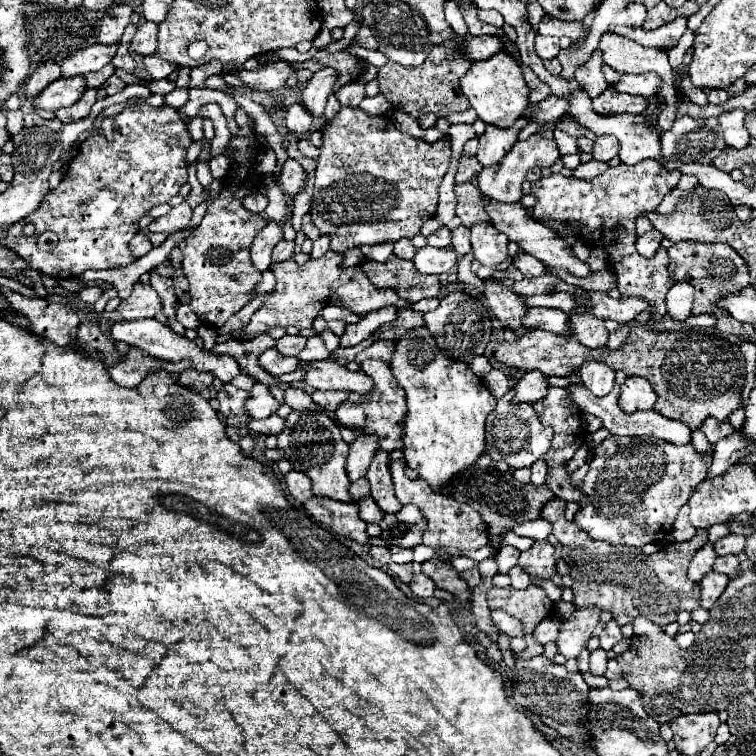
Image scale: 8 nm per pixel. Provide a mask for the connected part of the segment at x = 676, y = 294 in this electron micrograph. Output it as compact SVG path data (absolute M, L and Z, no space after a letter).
M677 282L675 286L669 288L667 292L667 314L673 320L687 320L691 316L691 306L693 306L693 288L687 282Z

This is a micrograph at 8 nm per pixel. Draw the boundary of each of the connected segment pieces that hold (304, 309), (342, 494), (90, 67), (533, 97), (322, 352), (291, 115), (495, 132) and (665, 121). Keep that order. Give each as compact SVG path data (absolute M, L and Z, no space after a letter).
M329 250L319 260L307 260L305 264L297 264L295 260L287 260L283 264L271 264L271 270L277 278L277 286L275 286L273 294L269 296L269 300L251 316L251 322L245 328L241 328L241 334L257 336L257 334L269 332L269 328L275 328L275 326L281 326L281 328L297 326L299 330L313 328L315 316L325 306L331 304L333 294L337 296L337 300L343 308L355 312L357 316L365 316L371 310L379 310L379 308L395 304L399 300L397 290L375 288L359 264L343 266L343 260L345 260L343 254Z
M293 410L285 418L285 430L277 436L277 448L283 450L285 458L291 462L293 470L305 472L313 482L313 494L323 498L333 498L341 502L351 502L349 478L345 472L345 460L349 454L349 444L343 442L339 426L319 410Z
M93 44L87 46L79 52L75 52L73 56L65 58L61 62L61 72L65 78L71 78L75 74L87 74L87 72L95 72L99 68L103 68L105 64L111 62L111 58L115 56L117 46L101 46L101 44Z
M521 64L521 70L523 70L525 82L527 82L529 90L531 90L529 100L531 100L531 102L541 102L541 100L545 100L545 98L549 96L549 88L547 88L547 84L545 84L543 80L539 80L539 78L535 76L535 72L533 72L529 66Z
M319 334L307 338L305 348L299 352L299 360L303 362L313 362L313 360L325 360L329 358L329 350L323 344L323 338Z
M291 104L285 112L285 124L291 132L295 132L299 138L303 138L311 130L313 116L303 104Z
M523 116L519 118L511 128L495 128L495 126L487 126L485 132L479 136L479 152L477 152L477 160L481 162L481 166L493 166L497 164L517 142L517 136L521 132L521 128L527 124L529 120Z
M605 32L601 36L601 42L599 42L599 50L603 52L603 62L609 64L611 68L615 68L617 72L629 72L629 74L645 74L645 72L657 72L663 80L663 88L659 88L659 104L663 108L661 116L659 116L659 128L661 130L669 130L673 126L673 120L671 120L671 104L675 104L675 100L679 100L679 94L675 92L675 74L673 74L673 68L667 60L667 52L665 50L659 50L659 48L645 48L641 44L637 44L635 40L629 40L625 36L619 36L619 34L613 34L613 32Z

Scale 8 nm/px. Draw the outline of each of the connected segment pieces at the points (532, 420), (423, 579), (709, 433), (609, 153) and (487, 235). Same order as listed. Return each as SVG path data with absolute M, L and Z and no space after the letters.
M505 394L501 400L497 400L495 410L487 416L487 426L485 426L487 454L495 462L505 460L511 468L525 468L525 466L531 466L535 460L539 460L551 446L551 438L553 438L551 428L545 428L541 424L533 406L511 404L511 394Z
M425 574L413 576L413 580L411 580L409 586L411 586L411 592L417 598L429 598L429 596L433 596L433 590L435 590L435 582L431 578L427 578Z
M705 418L705 422L701 424L701 432L707 436L707 440L711 442L711 444L715 444L715 442L719 442L721 438L725 438L725 436L729 436L731 432L733 432L733 426L725 420L725 422L719 422L719 420L715 420L715 418Z
M599 136L595 140L595 148L593 148L593 158L595 160L609 162L617 154L619 154L619 140L615 140L615 136Z
M493 224L471 226L471 244L475 260L479 260L487 268L497 270L497 266L509 258L507 242L507 236L503 236L503 232L499 232Z

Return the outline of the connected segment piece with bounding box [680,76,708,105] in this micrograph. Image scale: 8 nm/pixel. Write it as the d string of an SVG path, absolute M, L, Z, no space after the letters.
M687 76L681 83L680 89L687 96L687 99L695 104L705 105L708 103L708 97L700 88L691 86L691 80Z

